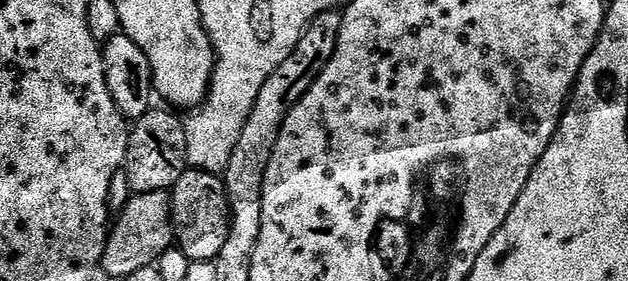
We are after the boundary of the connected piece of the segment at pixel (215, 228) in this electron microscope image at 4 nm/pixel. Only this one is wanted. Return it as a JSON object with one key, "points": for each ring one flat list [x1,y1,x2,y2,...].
{"points":[[186,169,179,183,181,210,173,210,173,229,179,232,179,242,196,261,216,259,219,248,227,244,229,235,229,201,225,199,224,181,205,170]]}

